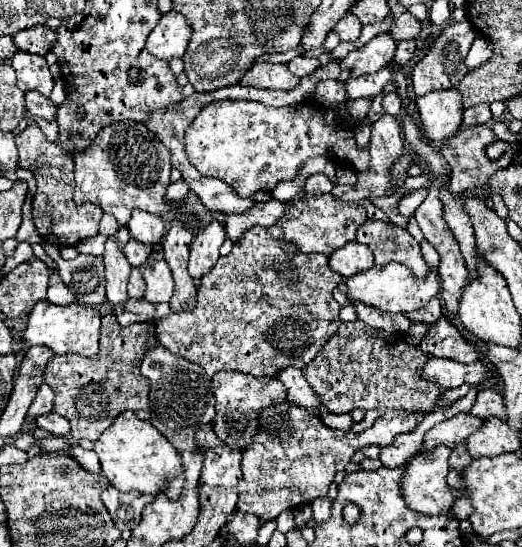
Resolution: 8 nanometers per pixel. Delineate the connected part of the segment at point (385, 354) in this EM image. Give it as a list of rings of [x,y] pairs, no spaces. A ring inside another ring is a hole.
[[[361,321],[341,323],[339,331],[327,341],[321,353],[303,369],[313,391],[323,399],[331,413],[351,413],[353,409],[377,409],[381,415],[389,409],[409,409],[417,413],[431,413],[447,407],[471,389],[463,385],[451,391],[439,391],[435,385],[419,377],[419,369],[429,359],[419,347],[411,347],[401,333],[385,333],[371,329]]]

